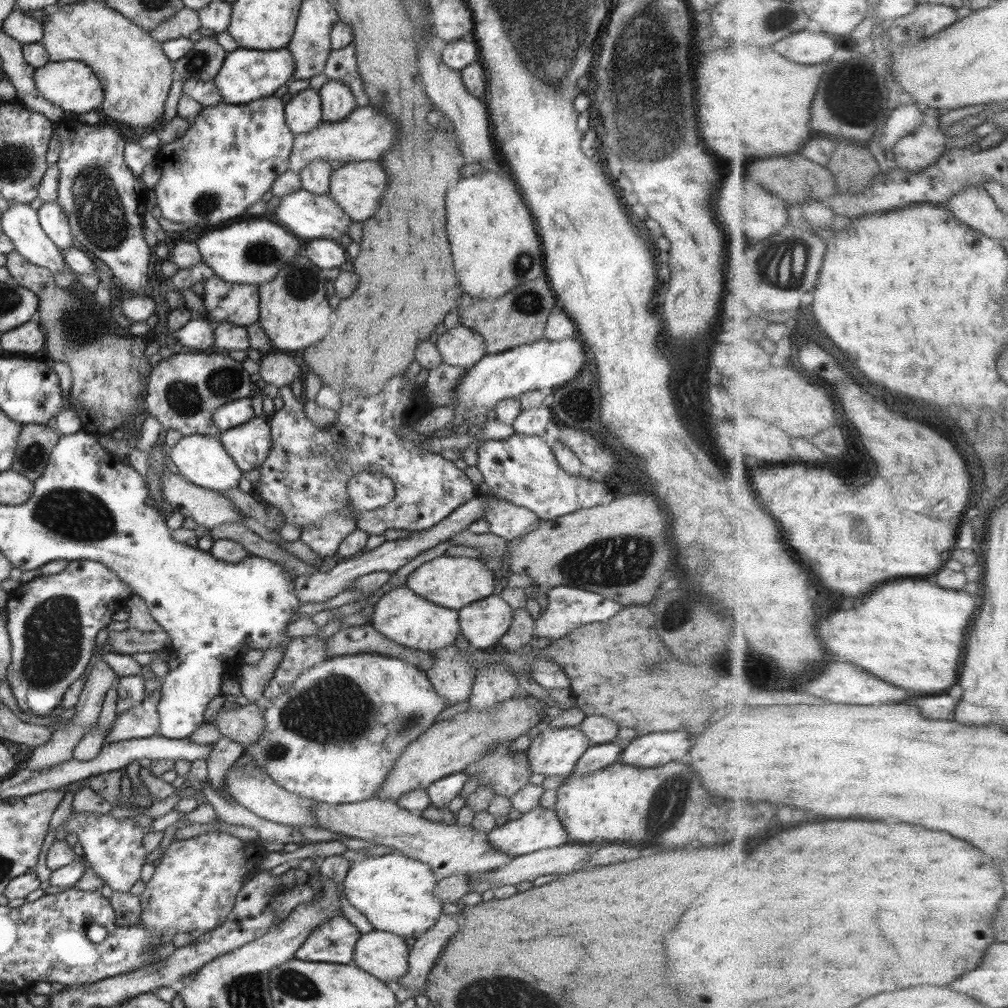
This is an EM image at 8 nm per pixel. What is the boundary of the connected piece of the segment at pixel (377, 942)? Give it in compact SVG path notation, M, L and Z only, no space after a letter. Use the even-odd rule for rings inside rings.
M373 928L362 934L354 945L354 963L393 986L408 970L408 949L404 938Z

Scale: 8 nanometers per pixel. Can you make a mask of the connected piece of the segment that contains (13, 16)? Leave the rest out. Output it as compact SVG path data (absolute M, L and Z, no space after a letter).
M18 10L8 15L2 24L2 29L23 45L40 43L44 36L44 23Z

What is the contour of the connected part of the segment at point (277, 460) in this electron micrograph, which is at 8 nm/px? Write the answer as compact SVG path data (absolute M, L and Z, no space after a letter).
M398 373L387 380L382 389L376 391L360 387L342 387L336 418L324 429L315 426L306 417L304 405L294 397L290 386L278 388L278 394L283 402L276 413L268 417L271 449L262 466L258 468L262 475L256 482L255 492L266 505L272 504L276 510L280 510L286 518L285 522L304 526L308 523L314 524L314 521L322 519L328 513L342 513L348 510L350 498L346 488L347 480L362 471L382 473L390 477L395 486L395 496L386 506L356 512L357 528L372 536L384 535L386 530L392 528L410 532L428 530L446 516L450 516L458 506L466 504L479 494L477 485L472 483L463 470L442 457L440 452L431 452L431 448L425 450L425 446L421 446L423 435L414 432L411 437L402 437L400 430L404 426L414 426L420 417L433 409L432 405L424 400L424 385L418 384L416 378L408 378L406 373Z

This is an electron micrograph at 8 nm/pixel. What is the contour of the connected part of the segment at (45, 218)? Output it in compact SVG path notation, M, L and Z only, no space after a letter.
M44 202L37 213L44 233L59 249L74 247L68 216L58 202Z

